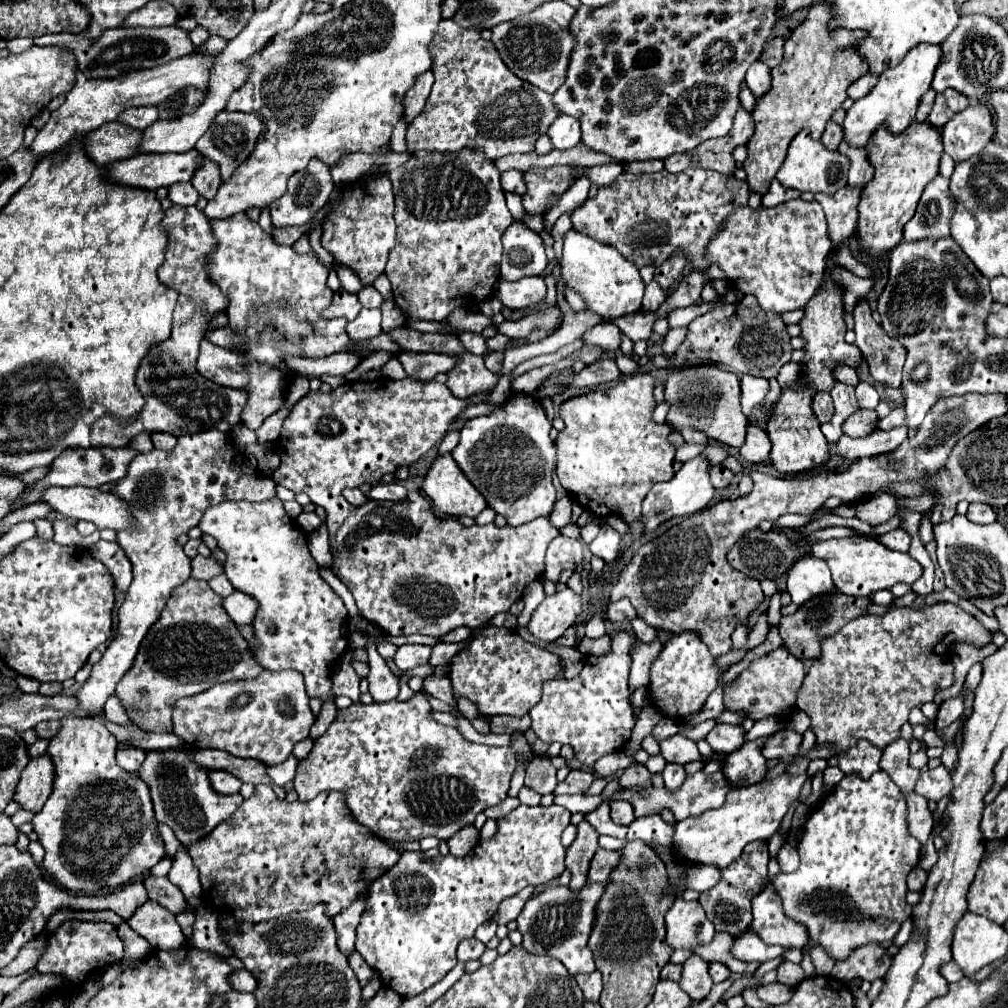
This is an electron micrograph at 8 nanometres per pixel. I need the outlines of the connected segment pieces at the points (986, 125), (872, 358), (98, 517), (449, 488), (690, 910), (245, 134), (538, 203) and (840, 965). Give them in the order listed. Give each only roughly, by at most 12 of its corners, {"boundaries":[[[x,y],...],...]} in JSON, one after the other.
{"boundaries":[[[984,101],[942,127],[944,151],[956,163],[994,137]],[[854,307],[856,345],[874,381],[900,387],[906,351]],[[48,487],[42,503],[98,529],[132,525],[128,505],[90,487]],[[450,453],[434,459],[422,489],[452,517],[476,517],[486,499]],[[676,899],[666,913],[672,949],[694,949],[714,937],[698,901]],[[220,111],[196,149],[222,181],[252,153],[256,115]],[[576,165],[524,171],[526,213],[544,215],[574,185]],[[880,943],[852,951],[836,961],[838,981],[876,981],[890,969],[892,957]]]}

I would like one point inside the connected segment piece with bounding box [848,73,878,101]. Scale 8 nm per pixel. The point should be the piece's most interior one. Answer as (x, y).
(863, 86)

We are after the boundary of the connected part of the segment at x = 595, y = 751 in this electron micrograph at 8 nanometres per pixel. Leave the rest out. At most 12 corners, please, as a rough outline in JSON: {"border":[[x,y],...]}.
{"border":[[628,651],[586,657],[546,681],[530,729],[584,767],[626,747],[634,727]]}

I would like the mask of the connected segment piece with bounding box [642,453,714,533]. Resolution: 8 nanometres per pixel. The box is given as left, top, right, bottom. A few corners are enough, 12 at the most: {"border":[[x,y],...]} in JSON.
{"border":[[700,453],[642,503],[652,533],[710,505],[712,463]]}

